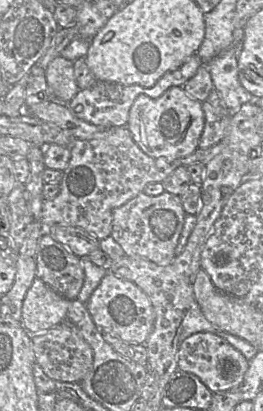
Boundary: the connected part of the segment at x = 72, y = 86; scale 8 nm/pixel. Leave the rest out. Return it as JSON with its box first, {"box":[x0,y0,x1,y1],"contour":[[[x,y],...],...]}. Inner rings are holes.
{"box":[45,55,80,102],"contour":[[[62,55],[48,64],[45,78],[52,97],[58,102],[69,102],[80,90],[74,76],[73,62]]]}

